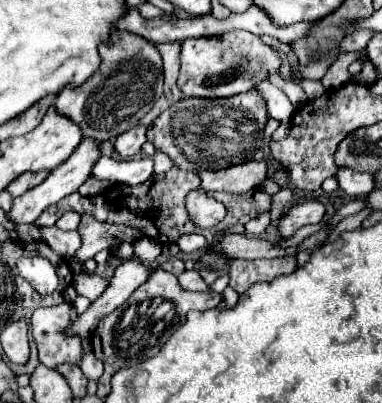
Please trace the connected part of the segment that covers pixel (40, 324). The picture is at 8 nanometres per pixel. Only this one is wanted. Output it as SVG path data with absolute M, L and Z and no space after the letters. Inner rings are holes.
M62 303L56 307L38 307L32 313L32 335L38 345L40 363L56 367L60 363L78 365L84 351L80 337L68 333L68 329L78 319L72 303Z

